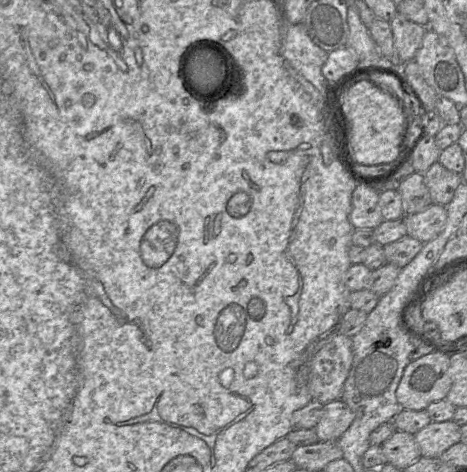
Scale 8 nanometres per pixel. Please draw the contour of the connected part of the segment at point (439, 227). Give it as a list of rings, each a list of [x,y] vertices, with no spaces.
[[[432,203],[424,211],[404,214],[407,235],[422,243],[437,237],[444,229],[447,220],[446,206]]]

